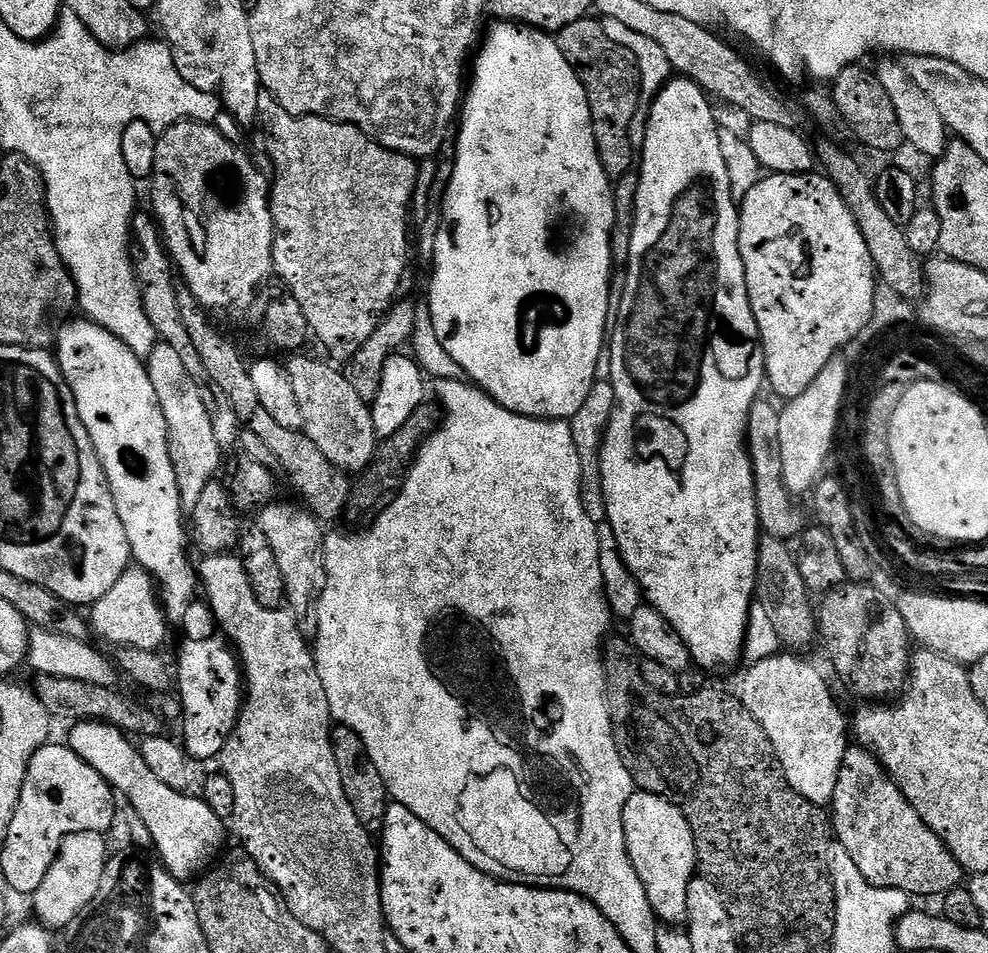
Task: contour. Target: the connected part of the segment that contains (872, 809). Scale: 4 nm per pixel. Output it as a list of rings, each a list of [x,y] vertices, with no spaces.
[[[849,747],[842,758],[842,770],[838,770],[838,786],[834,786],[834,798],[830,805],[830,828],[835,839],[844,847],[846,854],[854,858],[854,866],[862,870],[862,878],[875,888],[902,890],[909,897],[936,896],[942,898],[947,892],[961,887],[962,869],[950,850],[922,822],[918,810],[902,794],[902,790],[890,779],[880,761],[866,748]]]

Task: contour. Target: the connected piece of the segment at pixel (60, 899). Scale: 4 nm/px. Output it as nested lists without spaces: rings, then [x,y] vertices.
[[[83,832],[67,836],[62,842],[60,853],[50,866],[42,886],[30,897],[32,908],[36,911],[35,919],[49,930],[67,929],[69,924],[86,910],[100,896],[106,884],[106,873],[110,868],[110,852],[108,844],[99,832]]]

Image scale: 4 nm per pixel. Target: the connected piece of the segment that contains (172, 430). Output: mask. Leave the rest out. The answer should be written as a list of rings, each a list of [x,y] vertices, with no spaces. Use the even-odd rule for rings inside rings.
[[[163,342],[157,344],[146,361],[150,382],[154,382],[154,394],[158,394],[158,402],[166,418],[168,449],[178,478],[180,504],[185,513],[190,514],[198,506],[198,498],[209,482],[217,479],[222,449],[218,446],[218,438],[214,438],[214,426],[210,422],[201,385],[196,385],[191,370],[184,364],[187,364],[186,358],[178,354],[174,346]]]

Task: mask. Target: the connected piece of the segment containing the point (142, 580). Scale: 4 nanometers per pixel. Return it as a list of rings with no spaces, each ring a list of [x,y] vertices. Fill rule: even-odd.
[[[129,566],[110,586],[110,590],[97,604],[91,605],[90,628],[108,644],[120,648],[137,648],[155,652],[163,649],[164,639],[168,636],[170,621],[164,614],[158,595],[158,585],[149,572],[139,566]]]

